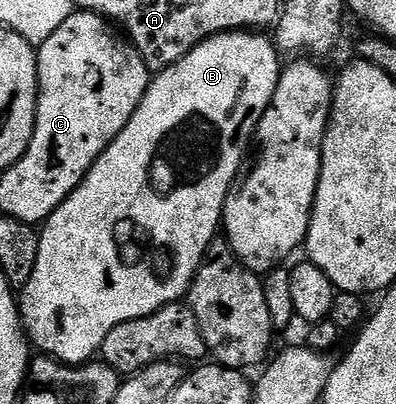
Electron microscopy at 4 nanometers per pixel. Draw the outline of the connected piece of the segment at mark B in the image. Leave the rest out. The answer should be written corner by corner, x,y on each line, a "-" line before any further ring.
250,29
223,31
222,34
212,35
200,45
196,45
192,53
188,53
183,59
176,61
168,69
157,72
151,78
150,87
140,101
136,113
132,113
128,125
124,125
124,129
112,141
112,145
108,145
106,152
94,162
93,169
86,174
82,183
51,213
41,228
40,257
36,257
36,269
32,269
28,285
20,291
22,330
26,332
27,340
37,350
38,347
42,350
39,352
57,359
59,363
81,365
91,362
101,352
108,333
112,333
116,325
148,317
170,303
179,302
189,292
210,244
219,238
226,199
230,196
230,188
235,186
243,170
242,158
246,155
246,146
255,138
258,123
272,101
272,93
276,93
278,77
284,70
283,64
278,64
278,58
280,52
275,40
271,36
269,39
266,33
255,33

